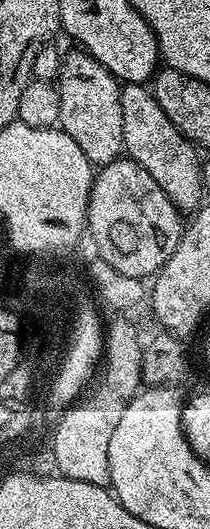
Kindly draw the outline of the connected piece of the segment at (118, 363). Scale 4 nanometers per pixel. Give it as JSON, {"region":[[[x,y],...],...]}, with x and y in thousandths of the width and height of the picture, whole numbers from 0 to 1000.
{"region":[[[510,611],[486,698],[467,707],[476,724],[443,733],[438,745],[405,743],[286,784],[238,820],[238,845],[286,894],[343,904],[419,905],[452,919],[519,917],[524,824],[543,824],[543,809],[581,796],[581,779],[600,779],[600,764],[619,764],[619,756],[676,735],[681,671],[676,639],[667,647],[643,620],[619,611]]]}

